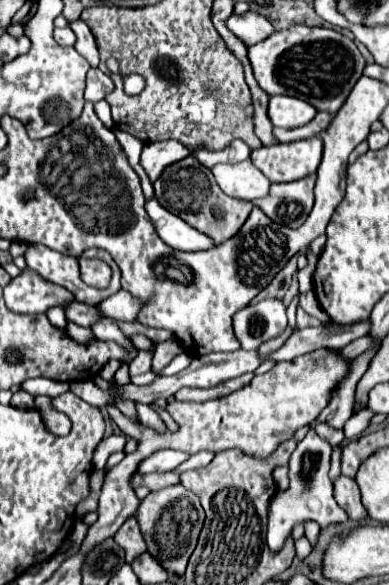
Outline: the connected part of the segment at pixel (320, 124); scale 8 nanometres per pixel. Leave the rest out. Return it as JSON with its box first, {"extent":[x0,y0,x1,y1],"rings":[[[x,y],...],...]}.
{"extent":[275,111,333,143],"rings":[[[319,111],[315,115],[315,119],[309,123],[309,125],[303,125],[303,127],[297,127],[297,129],[275,129],[275,137],[281,141],[281,143],[289,143],[289,141],[297,141],[297,139],[309,139],[309,137],[317,137],[321,131],[325,131],[333,121],[333,115],[327,113],[327,111]]]}

